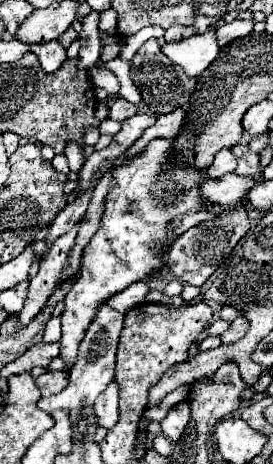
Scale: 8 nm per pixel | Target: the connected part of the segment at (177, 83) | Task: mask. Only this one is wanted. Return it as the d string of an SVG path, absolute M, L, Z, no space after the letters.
M157 39L145 41L141 45L141 49L135 53L135 57L131 59L131 79L139 87L139 91L143 95L143 101L151 107L153 113L159 113L159 115L175 111L177 107L183 107L183 95L191 95L193 85L195 85L195 81L189 81L185 77L185 73L181 73L181 69L177 69L177 65L173 65L159 51Z

